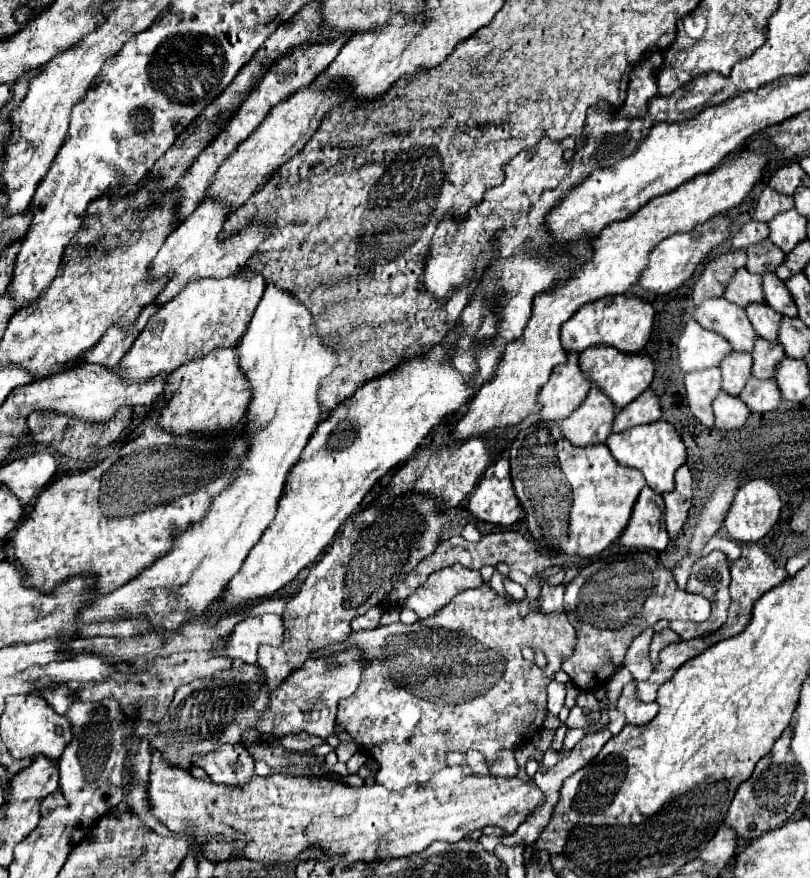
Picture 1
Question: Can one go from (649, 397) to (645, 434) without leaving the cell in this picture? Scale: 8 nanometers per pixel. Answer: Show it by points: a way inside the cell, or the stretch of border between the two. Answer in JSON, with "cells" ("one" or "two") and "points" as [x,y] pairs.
{"cells":"two","points":[[613,432],[621,433],[628,429],[663,419]]}

